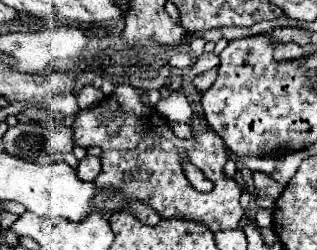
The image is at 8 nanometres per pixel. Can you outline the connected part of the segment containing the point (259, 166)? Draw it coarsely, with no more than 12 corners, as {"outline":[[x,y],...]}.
{"outline":[[248,156],[238,158],[242,166],[252,166],[272,174],[274,160],[272,158]]}

